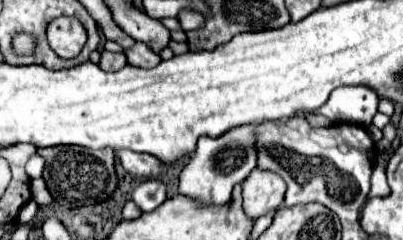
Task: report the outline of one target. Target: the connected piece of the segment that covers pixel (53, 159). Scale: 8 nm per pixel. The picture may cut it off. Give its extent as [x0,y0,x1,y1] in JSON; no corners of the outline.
[38,146,118,208]

